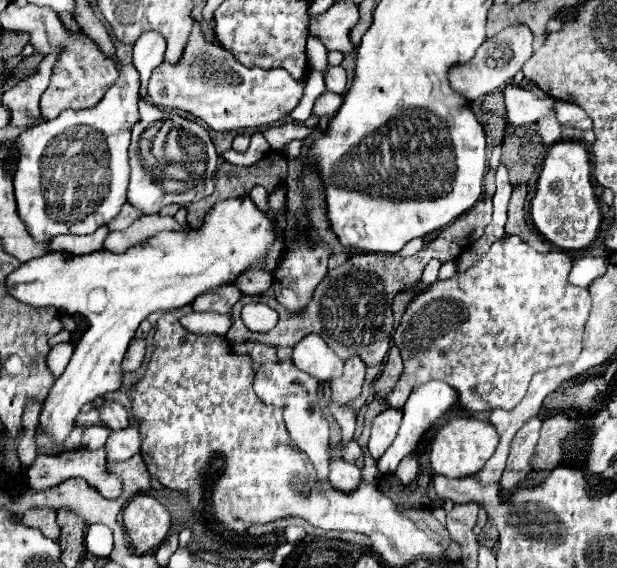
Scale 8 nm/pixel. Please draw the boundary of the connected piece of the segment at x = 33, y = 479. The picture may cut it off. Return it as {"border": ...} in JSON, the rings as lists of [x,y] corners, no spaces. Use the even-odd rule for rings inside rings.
{"border":[[[78,448],[78,450],[68,450],[68,452],[62,452],[62,454],[58,454],[58,456],[38,456],[36,458],[36,462],[32,464],[32,468],[28,470],[28,488],[30,490],[48,490],[48,488],[54,488],[54,486],[58,486],[60,482],[64,482],[64,480],[70,480],[70,478],[90,478],[91,476],[96,476],[98,474],[98,481],[88,481],[87,482],[94,486],[96,489],[102,492],[108,492],[111,488],[111,495],[102,495],[104,498],[108,498],[109,500],[114,500],[118,498],[122,494],[122,483],[115,476],[106,476],[104,474],[104,466],[106,466],[106,454],[104,454],[104,450],[100,448],[100,450],[88,450],[88,448]]]}

